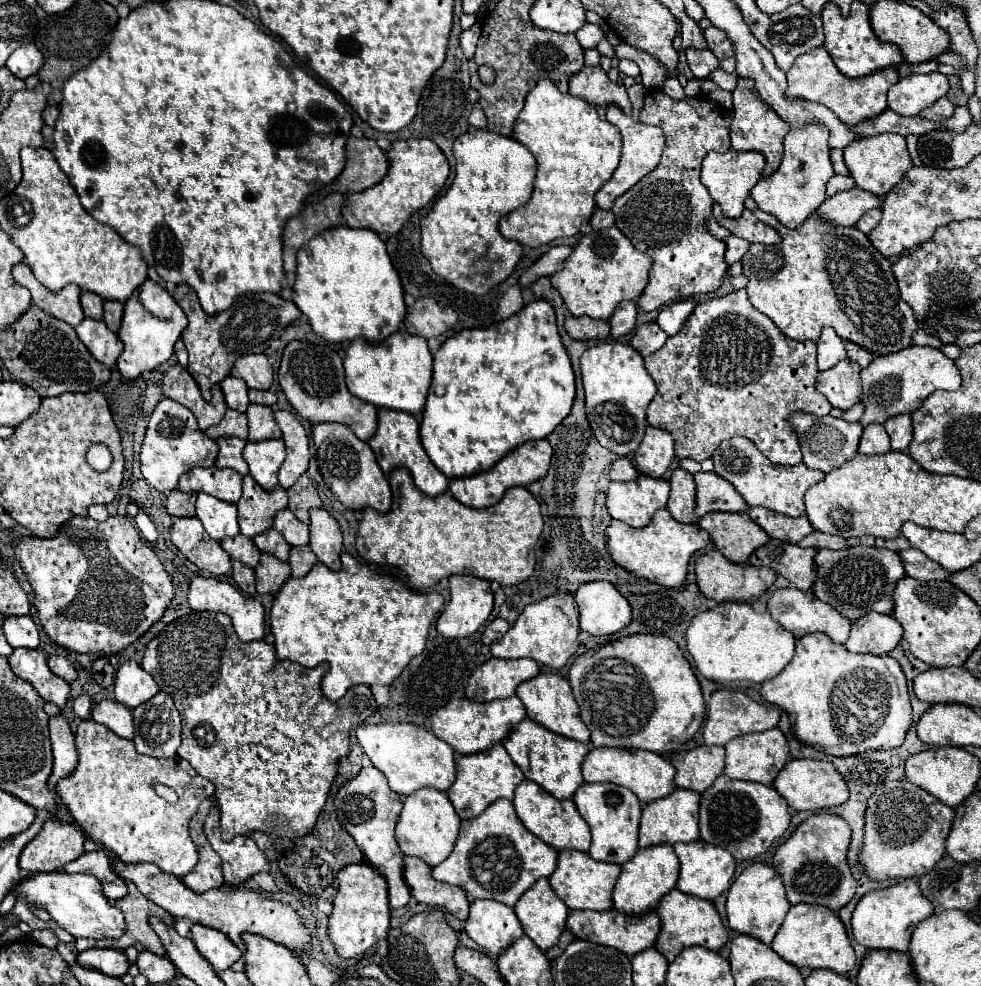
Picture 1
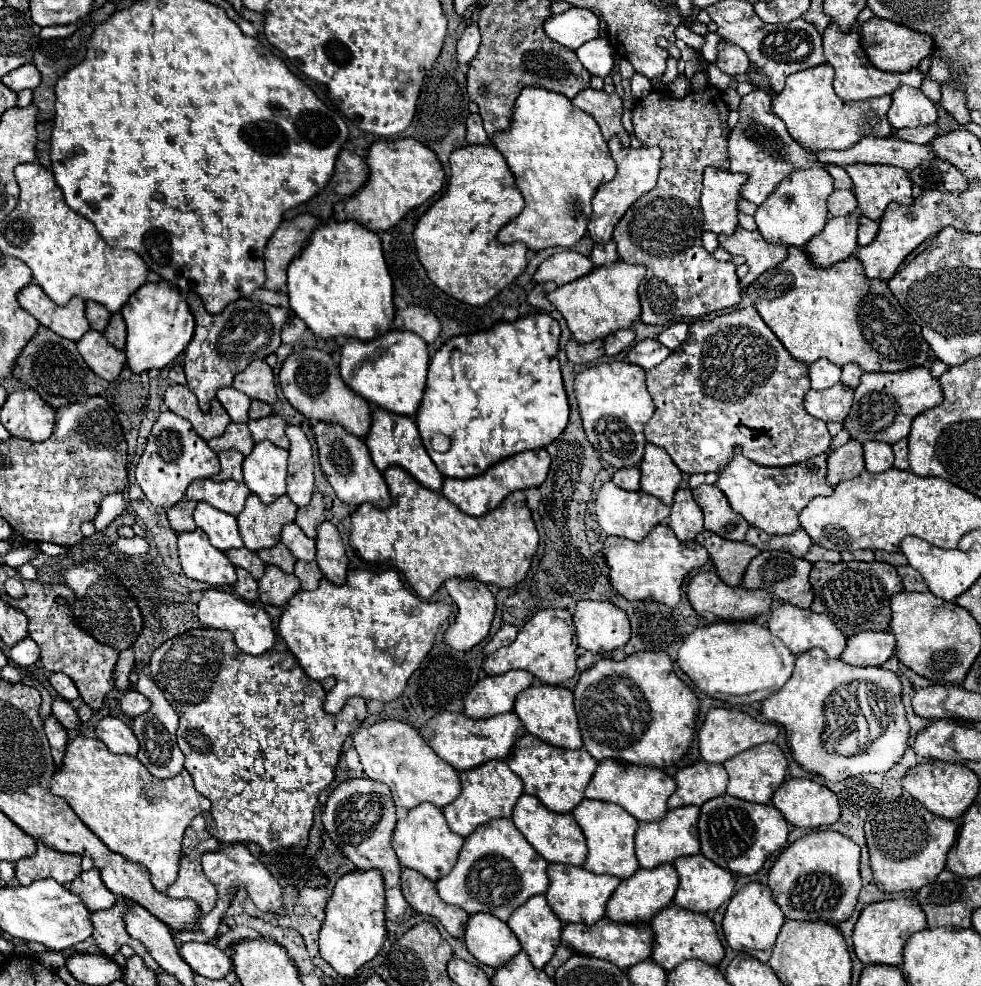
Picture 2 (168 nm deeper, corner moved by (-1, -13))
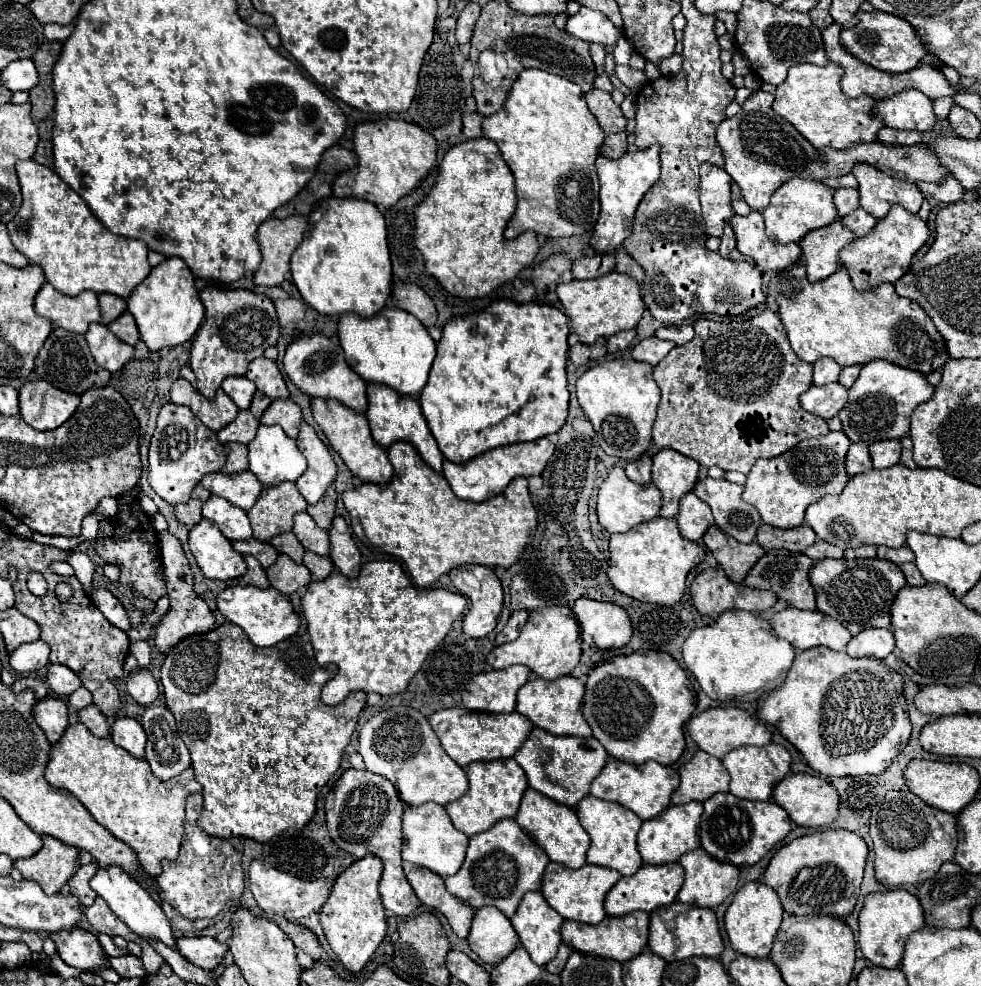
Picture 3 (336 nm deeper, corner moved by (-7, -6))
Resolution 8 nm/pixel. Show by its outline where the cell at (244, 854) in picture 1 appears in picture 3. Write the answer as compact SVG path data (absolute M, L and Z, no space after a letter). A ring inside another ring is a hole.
M253 860L251 868L249 868L249 888L253 890L253 896L259 904L259 908L267 914L267 916L283 916L287 920L299 920L303 916L309 916L311 912L319 910L327 896L329 896L329 886L325 878L319 880L301 880L295 878L289 872L281 872L261 860Z

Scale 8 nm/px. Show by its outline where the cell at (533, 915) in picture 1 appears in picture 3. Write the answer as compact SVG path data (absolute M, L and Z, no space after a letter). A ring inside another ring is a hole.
M527 892L527 896L523 896L511 924L535 964L545 966L557 954L563 916L559 916L539 892Z

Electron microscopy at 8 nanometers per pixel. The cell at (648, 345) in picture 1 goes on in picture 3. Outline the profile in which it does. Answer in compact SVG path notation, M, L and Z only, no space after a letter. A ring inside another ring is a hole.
M651 336L651 338L645 338L641 340L639 344L633 346L631 350L631 356L639 362L647 362L647 364L659 364L667 354L669 350L673 350L675 344L667 342L667 340L659 340L657 336Z

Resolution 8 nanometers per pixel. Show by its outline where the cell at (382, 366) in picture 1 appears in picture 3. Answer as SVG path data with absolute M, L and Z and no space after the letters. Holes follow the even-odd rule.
M385 306L383 314L375 314L373 318L361 318L355 314L339 316L337 334L347 364L363 380L385 384L407 396L419 396L421 388L427 384L435 358L435 342L415 316L391 306Z

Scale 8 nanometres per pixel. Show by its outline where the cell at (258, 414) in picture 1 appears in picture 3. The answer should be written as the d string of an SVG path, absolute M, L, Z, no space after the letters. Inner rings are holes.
M289 398L287 400L273 400L261 418L261 424L281 426L289 438L297 438L301 422L303 422L301 408Z

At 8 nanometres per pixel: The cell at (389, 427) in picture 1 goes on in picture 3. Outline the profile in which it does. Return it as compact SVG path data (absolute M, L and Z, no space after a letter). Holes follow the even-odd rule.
M367 384L367 400L369 400L369 408L367 408L365 416L369 420L371 434L373 434L377 444L387 448L387 446L391 446L397 440L407 440L407 442L411 442L417 448L421 458L435 472L441 472L443 454L437 448L435 438L431 436L431 430L429 430L429 426L425 422L425 416L423 416L421 408L419 408L417 398L413 398L413 396L399 396L399 392L391 392L391 388L379 388L379 384Z

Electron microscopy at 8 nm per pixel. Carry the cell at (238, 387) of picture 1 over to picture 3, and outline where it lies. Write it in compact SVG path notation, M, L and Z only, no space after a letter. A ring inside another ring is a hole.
M231 376L231 378L225 378L221 388L225 390L227 396L231 396L231 400L237 404L237 408L249 408L251 400L253 400L253 394L255 394L255 384L251 380L247 380L245 376Z

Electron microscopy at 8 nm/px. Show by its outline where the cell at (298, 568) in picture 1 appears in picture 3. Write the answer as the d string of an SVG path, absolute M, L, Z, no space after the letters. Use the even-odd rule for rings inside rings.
M305 552L305 558L303 558L303 564L311 570L311 574L313 574L313 578L315 580L323 580L323 578L327 578L331 572L333 572L333 562L325 556L317 556L317 554L313 554L313 552Z

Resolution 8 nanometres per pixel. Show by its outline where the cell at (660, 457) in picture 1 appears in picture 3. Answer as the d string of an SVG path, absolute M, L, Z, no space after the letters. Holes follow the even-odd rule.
M659 450L653 456L653 484L661 490L663 518L675 518L679 498L693 490L699 474L699 464L675 450Z

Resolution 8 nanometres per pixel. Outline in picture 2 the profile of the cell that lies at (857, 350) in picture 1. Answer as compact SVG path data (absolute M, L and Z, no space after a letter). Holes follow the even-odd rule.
M847 363L843 365L843 375L841 375L841 383L849 385L849 387L857 387L859 379L861 379L861 367L857 367L855 363Z

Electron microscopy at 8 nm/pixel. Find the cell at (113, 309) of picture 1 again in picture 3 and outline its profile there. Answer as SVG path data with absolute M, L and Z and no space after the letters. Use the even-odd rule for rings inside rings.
M123 312L123 316L119 316L117 320L113 320L109 324L109 330L123 342L127 342L129 346L135 346L139 340L139 330L137 324L133 320L133 316L129 312Z

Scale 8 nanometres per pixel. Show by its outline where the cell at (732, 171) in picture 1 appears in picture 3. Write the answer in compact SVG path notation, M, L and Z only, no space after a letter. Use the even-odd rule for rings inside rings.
M709 162L701 164L701 180L699 180L699 196L701 196L701 212L707 226L707 236L721 236L723 226L733 216L731 210L731 176Z

